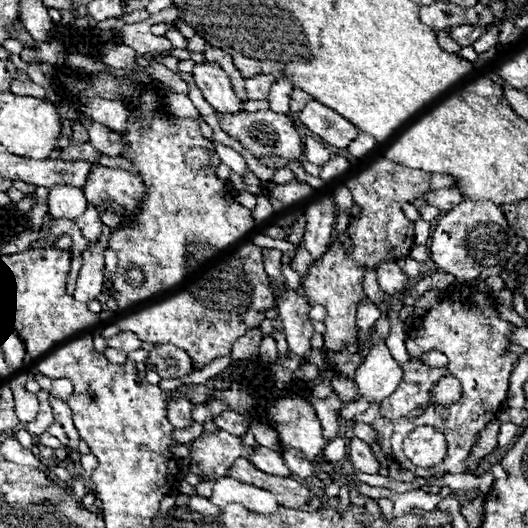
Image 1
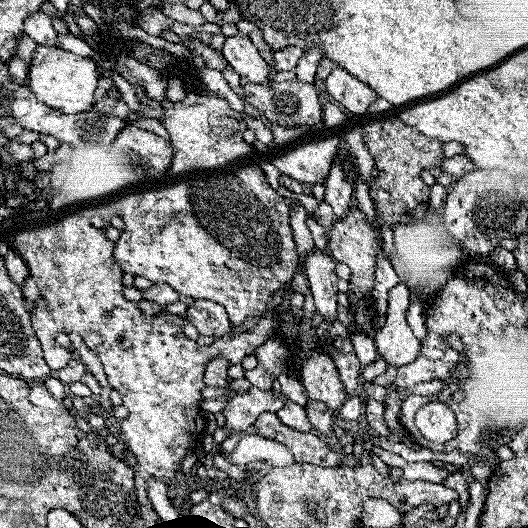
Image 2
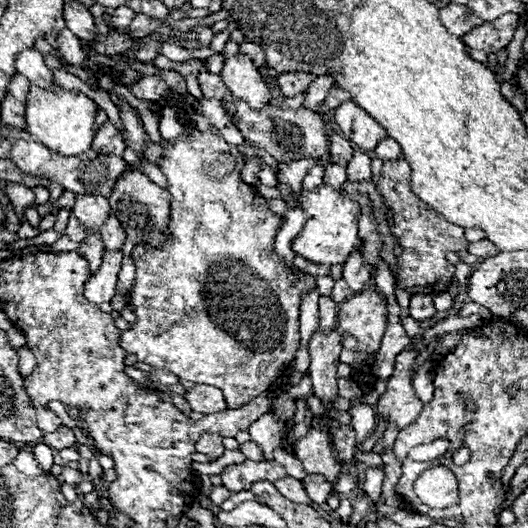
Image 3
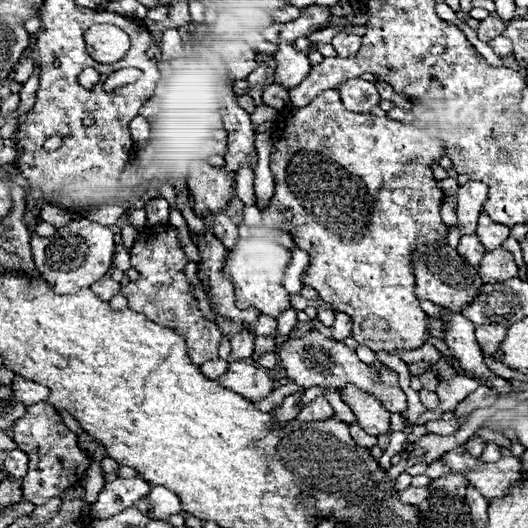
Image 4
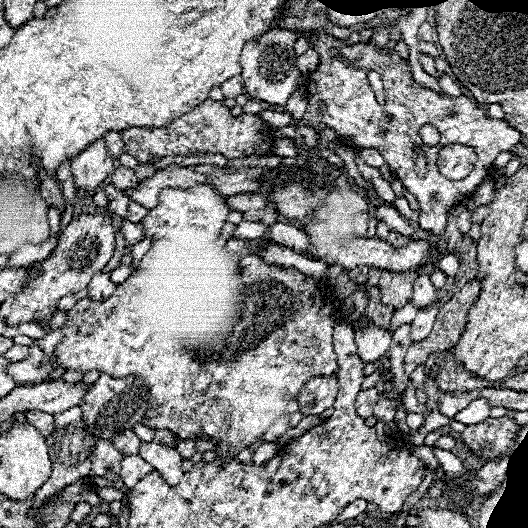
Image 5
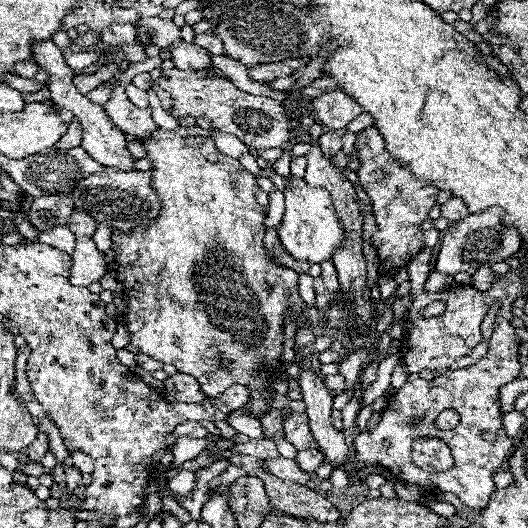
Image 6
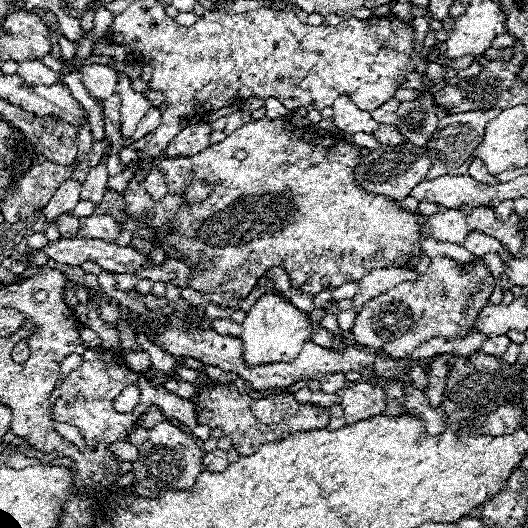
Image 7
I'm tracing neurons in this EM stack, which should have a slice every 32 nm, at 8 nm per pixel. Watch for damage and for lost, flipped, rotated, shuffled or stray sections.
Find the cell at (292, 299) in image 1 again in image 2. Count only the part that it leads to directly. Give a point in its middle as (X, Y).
(320, 271)

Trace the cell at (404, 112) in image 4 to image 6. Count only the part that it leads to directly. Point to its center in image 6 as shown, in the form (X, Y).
(147, 363)

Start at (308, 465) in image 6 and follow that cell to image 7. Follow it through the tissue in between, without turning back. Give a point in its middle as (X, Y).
(67, 225)

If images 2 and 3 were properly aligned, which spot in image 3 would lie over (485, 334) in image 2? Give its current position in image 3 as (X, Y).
(496, 387)

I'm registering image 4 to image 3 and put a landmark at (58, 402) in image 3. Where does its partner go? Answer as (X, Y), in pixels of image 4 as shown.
(495, 68)

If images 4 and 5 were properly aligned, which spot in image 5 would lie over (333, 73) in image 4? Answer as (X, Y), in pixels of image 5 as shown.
(347, 379)

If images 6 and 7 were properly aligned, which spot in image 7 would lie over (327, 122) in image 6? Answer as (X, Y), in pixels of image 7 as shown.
(354, 386)

